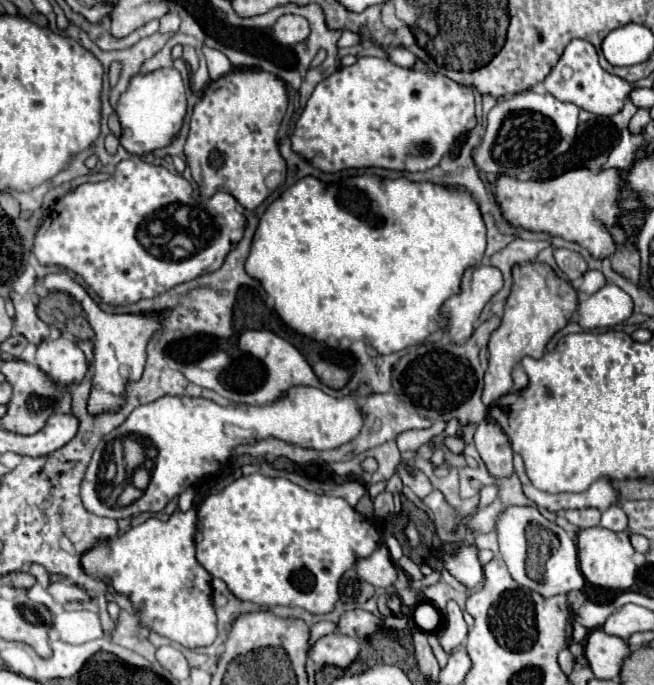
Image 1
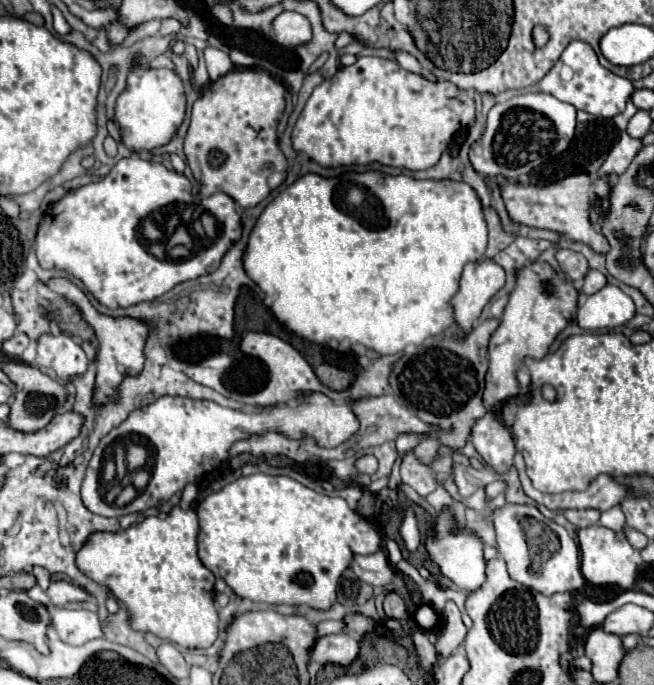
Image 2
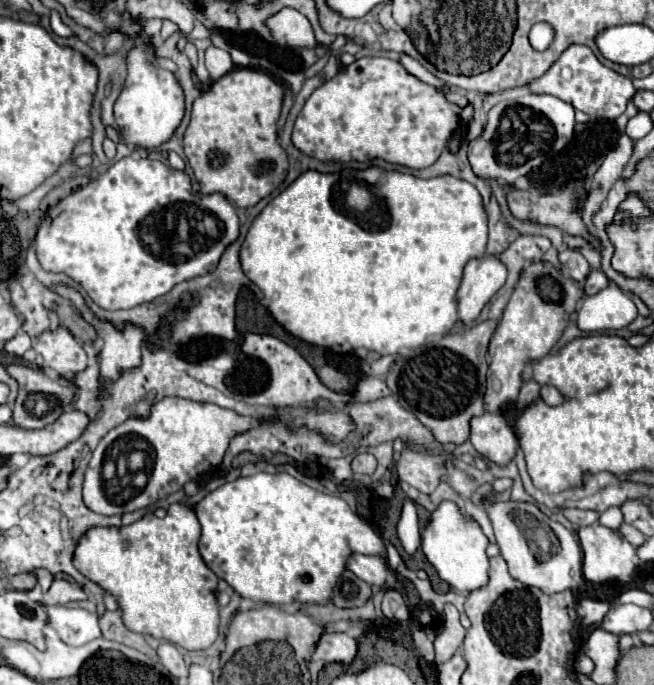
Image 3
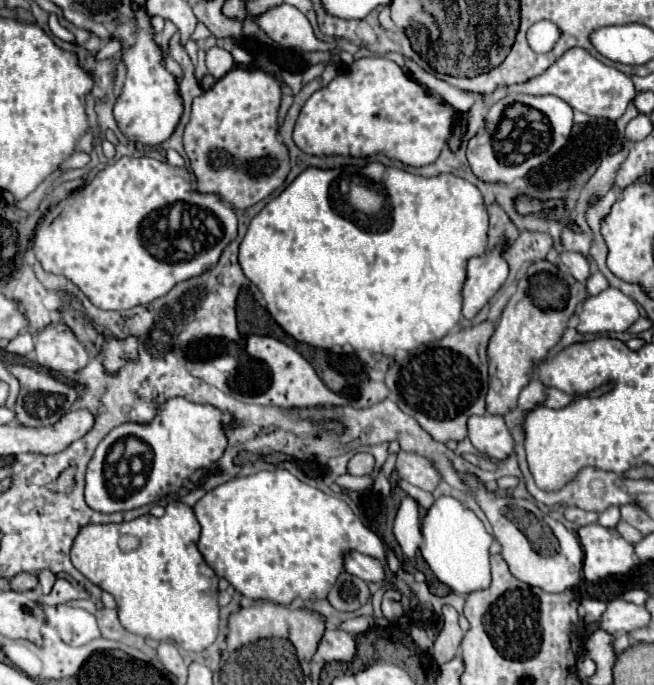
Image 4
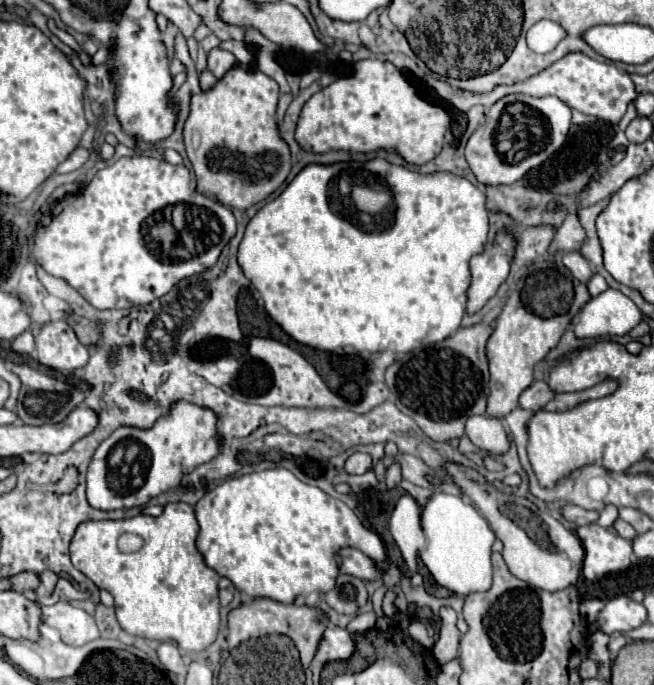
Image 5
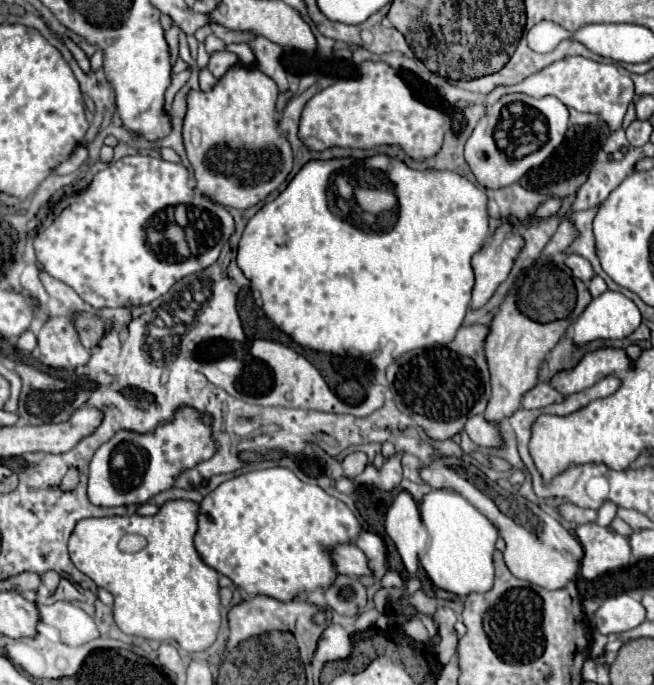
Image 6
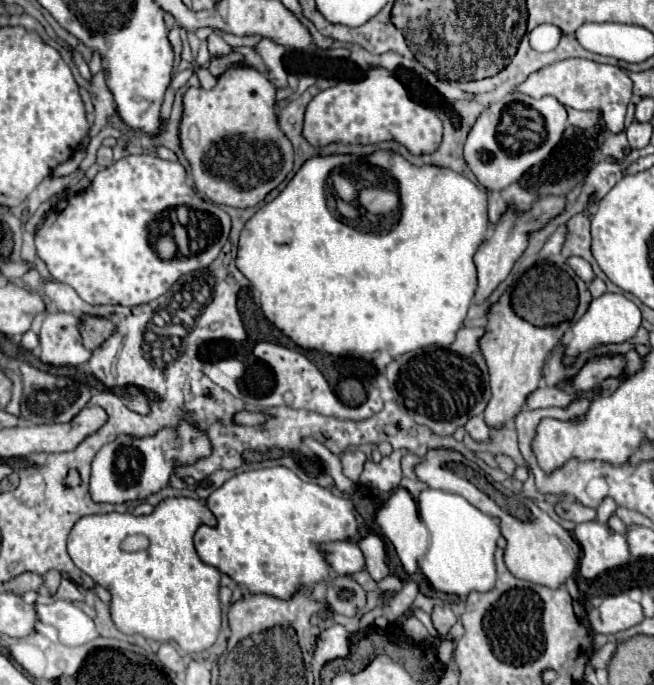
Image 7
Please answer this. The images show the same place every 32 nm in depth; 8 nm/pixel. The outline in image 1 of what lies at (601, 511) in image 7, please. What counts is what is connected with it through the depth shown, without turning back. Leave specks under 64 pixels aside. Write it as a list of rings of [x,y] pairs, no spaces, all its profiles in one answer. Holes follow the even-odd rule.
[[[620,504],[610,506],[608,510],[602,512],[602,520],[600,520],[602,528],[608,528],[612,532],[622,532],[628,528],[628,518],[624,514],[624,510],[620,508]]]

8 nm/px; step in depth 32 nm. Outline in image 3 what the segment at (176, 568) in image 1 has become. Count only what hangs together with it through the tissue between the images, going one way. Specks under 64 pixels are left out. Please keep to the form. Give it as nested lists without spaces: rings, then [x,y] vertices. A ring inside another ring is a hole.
[[[182,502],[170,504],[164,518],[146,514],[140,520],[120,528],[88,528],[74,548],[74,566],[116,598],[122,610],[122,622],[128,630],[168,640],[184,650],[204,650],[212,646],[218,636],[218,576],[204,564],[198,552],[198,538],[200,522],[196,520],[194,510]],[[122,540],[130,540],[130,546],[124,546]]]

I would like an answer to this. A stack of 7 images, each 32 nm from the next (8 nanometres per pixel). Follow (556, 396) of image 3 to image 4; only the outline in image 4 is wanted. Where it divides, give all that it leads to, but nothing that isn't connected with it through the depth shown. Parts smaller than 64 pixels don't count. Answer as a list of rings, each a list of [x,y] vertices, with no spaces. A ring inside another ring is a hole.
[[[546,388],[546,394],[548,394],[548,400],[546,400],[548,408],[564,408],[576,400],[576,396],[560,392],[556,388]]]

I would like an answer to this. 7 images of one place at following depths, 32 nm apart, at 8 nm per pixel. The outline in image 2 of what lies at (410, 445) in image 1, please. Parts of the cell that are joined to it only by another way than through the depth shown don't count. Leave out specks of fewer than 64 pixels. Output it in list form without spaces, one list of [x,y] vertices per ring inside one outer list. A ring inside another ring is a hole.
[[[404,434],[396,438],[396,450],[398,454],[404,454],[408,450],[414,450],[418,444],[422,442],[422,436],[414,436],[414,434]]]

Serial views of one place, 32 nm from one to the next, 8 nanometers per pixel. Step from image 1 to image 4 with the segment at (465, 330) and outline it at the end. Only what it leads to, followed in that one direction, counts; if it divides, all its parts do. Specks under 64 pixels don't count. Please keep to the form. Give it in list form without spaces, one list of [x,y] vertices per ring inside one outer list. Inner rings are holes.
[[[502,240],[498,248],[486,250],[482,256],[474,256],[468,262],[468,280],[462,292],[464,294],[462,314],[464,316],[474,318],[508,278],[508,262],[502,256],[506,246],[508,242]]]

